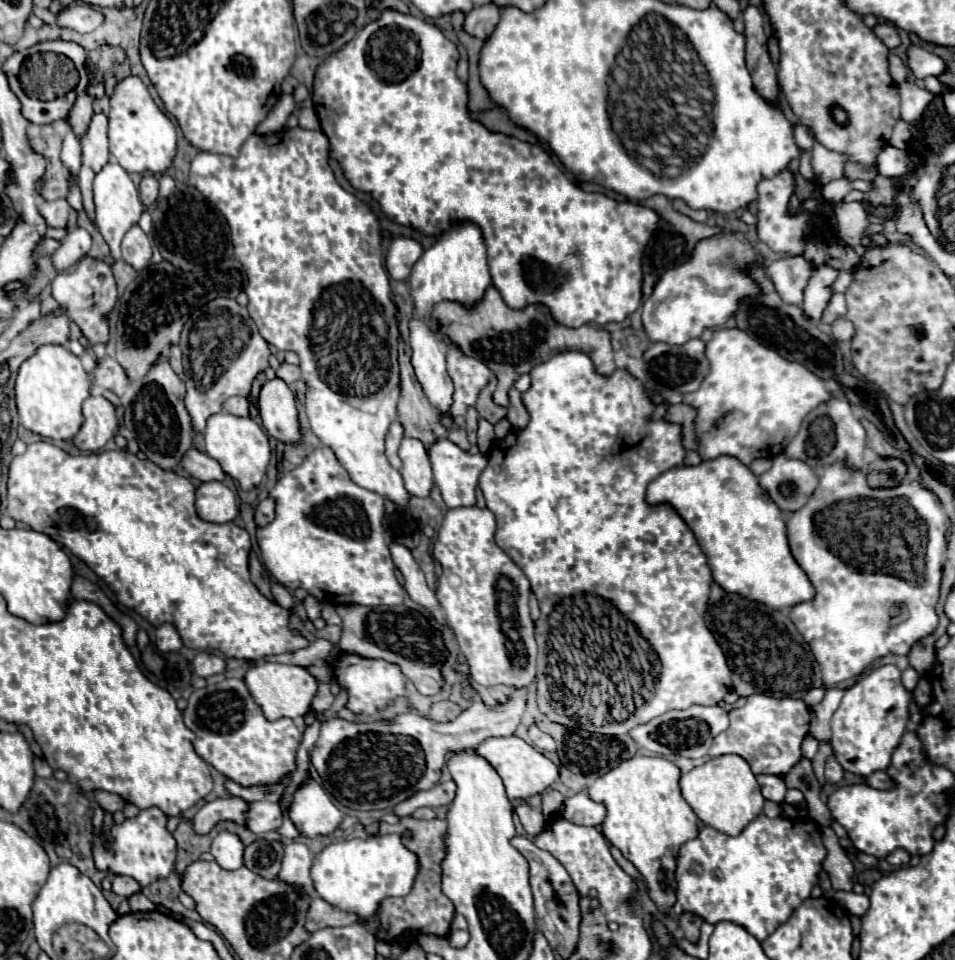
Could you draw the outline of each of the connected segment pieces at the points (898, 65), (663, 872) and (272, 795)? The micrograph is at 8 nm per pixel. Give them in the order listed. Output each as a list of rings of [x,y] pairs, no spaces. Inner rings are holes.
[[[890,54],[888,62],[890,62],[890,76],[894,78],[894,82],[896,82],[896,84],[906,82],[906,80],[908,80],[906,76],[910,74],[910,70],[904,66],[904,62],[902,62],[896,54]]]
[[[636,756],[636,758],[630,758],[628,762],[620,762],[620,766],[614,766],[612,770],[608,770],[588,790],[590,798],[596,802],[602,802],[608,812],[606,820],[602,822],[602,834],[610,840],[612,846],[616,846],[624,854],[626,860],[630,860],[640,870],[640,874],[646,880],[646,886],[650,890],[650,898],[656,902],[656,906],[662,912],[670,912],[672,904],[676,900],[674,870],[676,870],[678,850],[684,842],[698,836],[698,822],[696,822],[698,818],[696,818],[694,810],[688,806],[688,802],[682,798],[678,780],[680,780],[680,768],[674,762],[670,762],[668,758]]]
[[[284,776],[280,784],[276,786],[252,786],[244,788],[232,780],[224,782],[224,788],[234,796],[256,796],[256,800],[250,800],[250,812],[248,812],[248,828],[256,834],[278,830],[282,824],[282,810],[278,804],[278,798],[282,790],[286,788],[290,776]]]

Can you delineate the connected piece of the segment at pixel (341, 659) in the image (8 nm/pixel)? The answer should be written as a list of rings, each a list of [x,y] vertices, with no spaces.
[[[340,654],[336,658],[334,676],[338,678],[340,686],[348,688],[348,694],[350,694],[348,708],[356,714],[370,716],[378,712],[382,706],[386,706],[388,700],[400,698],[404,694],[404,682],[406,682],[404,674],[400,672],[398,666],[384,662],[384,660],[368,660],[368,658],[354,656],[354,654]]]

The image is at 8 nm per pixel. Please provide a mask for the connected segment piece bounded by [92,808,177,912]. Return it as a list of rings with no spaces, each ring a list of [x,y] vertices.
[[[146,808],[146,810],[140,810],[140,814],[134,818],[128,818],[121,824],[113,824],[110,832],[106,832],[104,828],[92,830],[92,834],[94,834],[92,856],[94,856],[94,864],[98,866],[98,870],[132,876],[134,880],[140,882],[140,894],[134,894],[130,898],[132,912],[155,910],[156,905],[143,895],[143,890],[156,880],[166,878],[174,870],[177,842],[166,828],[166,822],[168,822],[168,816],[160,808]]]

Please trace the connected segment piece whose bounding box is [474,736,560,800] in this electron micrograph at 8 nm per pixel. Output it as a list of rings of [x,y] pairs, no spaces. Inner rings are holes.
[[[508,736],[508,738],[486,738],[480,746],[474,748],[474,754],[482,756],[502,778],[504,788],[506,788],[506,796],[510,800],[516,798],[528,798],[534,794],[544,792],[552,782],[558,780],[560,772],[558,768],[538,750],[534,750],[530,744],[526,744],[522,738],[518,736]]]

